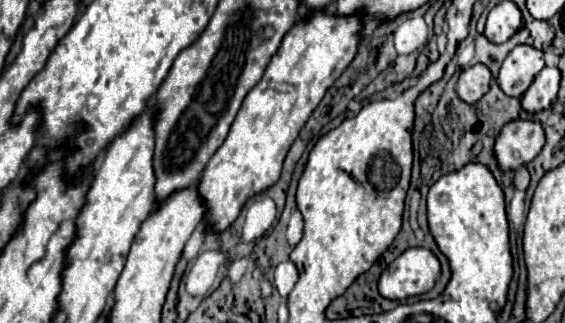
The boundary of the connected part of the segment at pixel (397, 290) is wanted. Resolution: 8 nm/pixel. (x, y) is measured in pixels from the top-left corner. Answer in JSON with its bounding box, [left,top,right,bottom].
[378,248,440,300]

